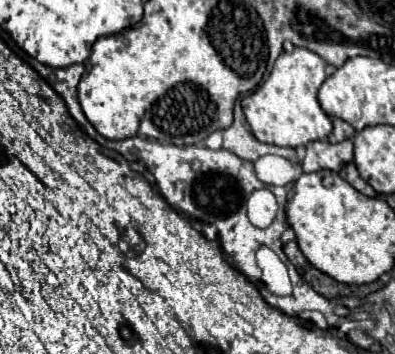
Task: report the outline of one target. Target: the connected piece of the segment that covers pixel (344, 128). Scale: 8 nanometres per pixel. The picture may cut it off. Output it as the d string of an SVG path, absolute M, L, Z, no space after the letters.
M333 119L333 131L327 137L329 143L341 143L341 141L353 139L353 137L355 137L355 129L349 123L345 123L341 119Z

